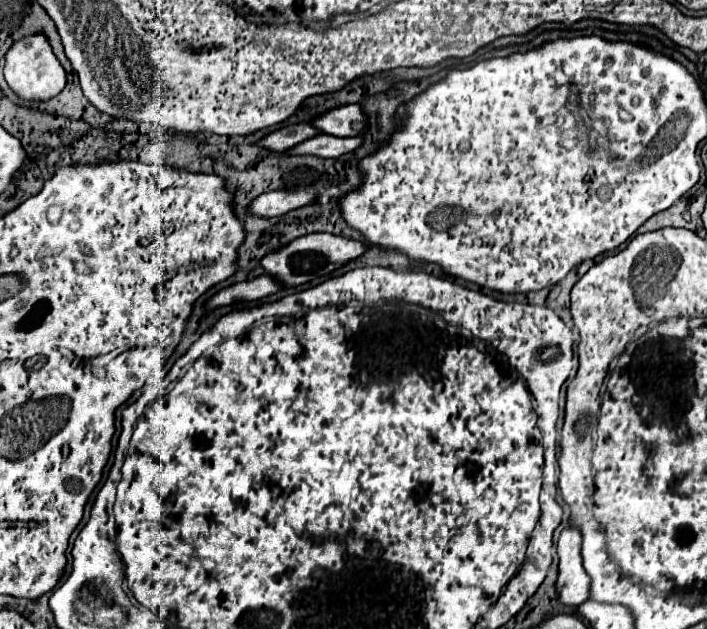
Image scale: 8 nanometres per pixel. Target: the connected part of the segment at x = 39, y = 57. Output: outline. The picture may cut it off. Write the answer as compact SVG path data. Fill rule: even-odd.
M32 34L12 44L12 48L6 52L4 78L18 98L30 100L30 102L50 100L58 96L66 86L66 72L58 62L58 58L54 56L50 42L42 34Z

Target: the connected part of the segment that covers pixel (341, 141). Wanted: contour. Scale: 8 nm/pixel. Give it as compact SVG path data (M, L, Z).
M320 132L320 136L314 136L314 138L310 138L310 140L304 140L302 144L298 144L298 148L290 148L290 152L286 152L286 154L292 154L292 156L300 156L300 154L312 154L312 156L320 156L320 158L338 158L338 156L342 156L342 154L346 154L346 152L352 152L352 150L356 150L358 146L360 146L360 138L356 136L356 138L338 138L338 136L330 136L330 134L322 134Z

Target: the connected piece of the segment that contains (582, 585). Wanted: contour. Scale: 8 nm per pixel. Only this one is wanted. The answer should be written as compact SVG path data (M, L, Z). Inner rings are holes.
M564 528L558 540L558 580L556 592L558 600L566 606L578 606L588 600L590 578L584 572L580 556L580 532L576 528Z

